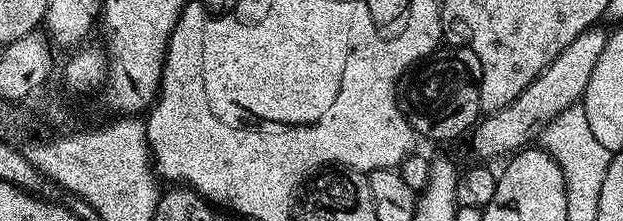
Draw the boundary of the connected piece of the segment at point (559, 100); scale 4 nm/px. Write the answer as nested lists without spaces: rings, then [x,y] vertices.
[[[601,29],[579,33],[579,37],[575,37],[575,41],[571,41],[571,45],[567,45],[567,49],[563,49],[563,53],[559,53],[559,57],[551,61],[548,69],[531,85],[527,85],[527,89],[523,89],[523,93],[519,93],[519,97],[515,97],[511,105],[486,114],[478,122],[471,132],[473,151],[481,158],[478,160],[489,161],[485,159],[493,159],[496,155],[508,156],[530,146],[545,130],[546,125],[559,117],[559,113],[584,100],[591,73],[603,53],[607,38],[606,32],[597,30]]]

